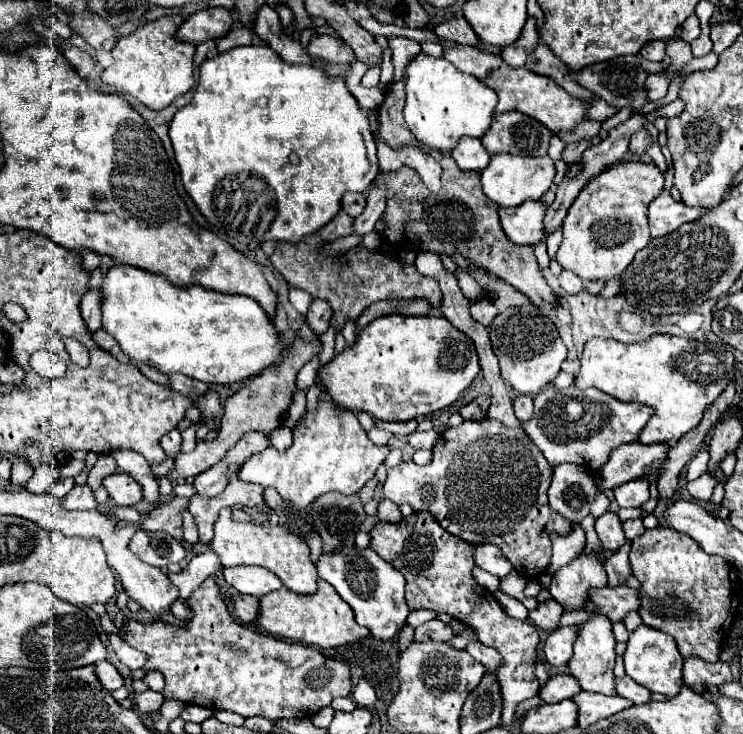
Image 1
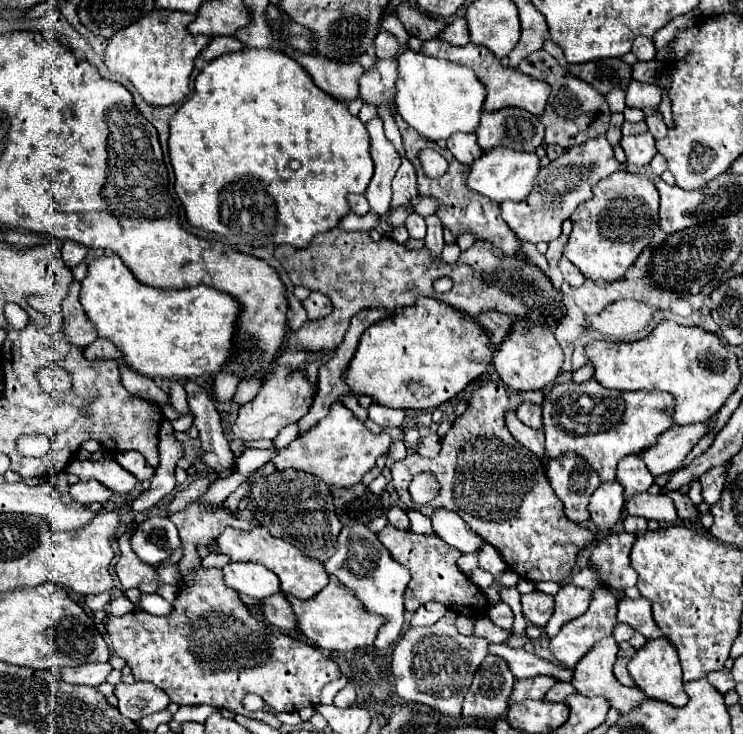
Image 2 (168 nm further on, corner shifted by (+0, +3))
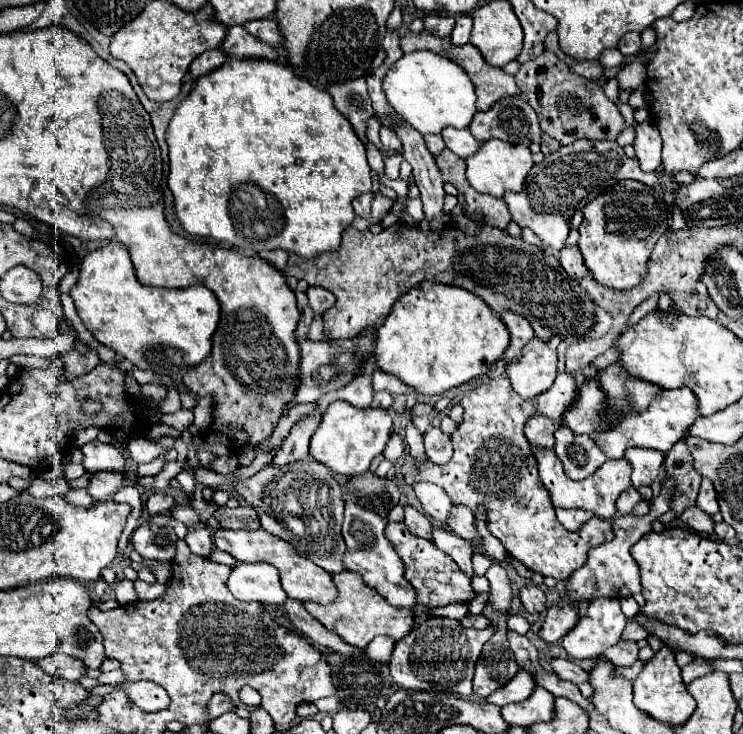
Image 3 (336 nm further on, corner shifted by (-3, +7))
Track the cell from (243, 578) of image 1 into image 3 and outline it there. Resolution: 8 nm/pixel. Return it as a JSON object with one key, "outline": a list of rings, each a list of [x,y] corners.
{"outline":[[[242,564],[232,570],[228,578],[228,588],[238,600],[262,602],[262,604],[284,604],[286,592],[280,586],[278,570],[270,564]]]}

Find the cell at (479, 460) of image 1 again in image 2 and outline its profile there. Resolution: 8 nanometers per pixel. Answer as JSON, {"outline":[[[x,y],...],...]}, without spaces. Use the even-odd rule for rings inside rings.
{"outline":[[[485,382],[471,394],[471,408],[459,416],[445,434],[439,456],[425,460],[419,454],[409,454],[405,460],[391,466],[391,476],[393,486],[407,508],[419,508],[419,512],[429,518],[431,510],[439,510],[439,506],[443,506],[443,510],[455,510],[485,542],[491,542],[491,546],[499,550],[507,566],[521,578],[531,582],[561,582],[569,576],[579,550],[593,542],[593,532],[571,522],[563,514],[563,504],[545,476],[545,464],[525,446],[519,446],[507,430],[503,422],[505,412],[515,410],[525,400],[542,405],[543,394],[511,392],[501,382]],[[425,470],[435,474],[441,484],[441,494],[427,508],[421,508],[411,500],[407,488],[413,476]],[[493,476],[499,478],[499,482],[503,480],[503,484],[491,484],[489,480]]]}

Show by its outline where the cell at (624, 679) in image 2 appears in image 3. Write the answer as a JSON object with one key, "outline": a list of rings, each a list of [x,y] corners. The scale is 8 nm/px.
{"outline":[[[620,638],[618,644],[606,648],[602,656],[604,656],[606,660],[610,660],[612,664],[618,664],[618,666],[632,666],[634,660],[638,658],[638,644],[632,642],[632,640]]]}

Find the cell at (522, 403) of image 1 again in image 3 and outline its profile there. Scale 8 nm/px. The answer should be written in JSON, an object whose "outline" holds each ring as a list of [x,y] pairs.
{"outline":[[[532,416],[526,422],[526,438],[534,448],[554,448],[554,422],[546,416]]]}

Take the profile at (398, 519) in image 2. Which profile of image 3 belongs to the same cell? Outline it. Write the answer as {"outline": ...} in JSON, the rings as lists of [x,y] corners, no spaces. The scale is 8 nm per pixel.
{"outline":[[[406,506],[406,518],[404,518],[404,524],[410,528],[412,534],[416,534],[416,536],[420,536],[420,538],[426,538],[426,540],[432,540],[430,534],[432,534],[434,526],[432,526],[430,518],[424,516],[424,514],[420,514],[416,508]]]}

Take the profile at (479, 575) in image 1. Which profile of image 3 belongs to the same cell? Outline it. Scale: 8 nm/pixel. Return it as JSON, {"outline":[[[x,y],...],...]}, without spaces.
{"outline":[[[434,528],[432,536],[434,536],[434,544],[436,544],[442,552],[446,552],[446,554],[460,566],[460,570],[462,570],[464,574],[474,576],[472,560],[470,560],[470,556],[472,556],[472,544],[470,544],[468,540],[462,540],[462,538],[458,538],[456,534],[452,534],[452,532],[448,532],[448,530],[440,530],[440,528]]]}

